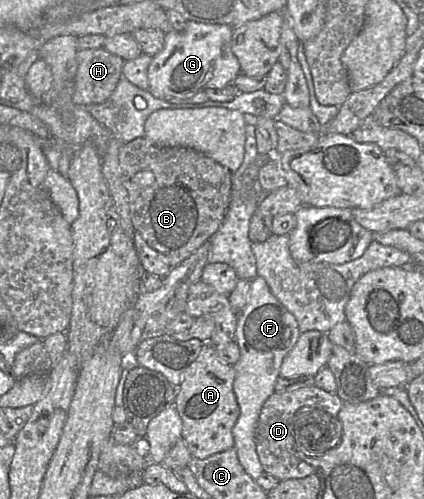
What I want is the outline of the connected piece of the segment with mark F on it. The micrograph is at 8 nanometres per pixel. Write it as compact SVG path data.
M259 275L251 280L248 303L238 314L235 341L240 348L240 359L233 366L236 371L233 390L240 407L240 416L233 428L234 448L244 470L257 480L264 473L255 441L261 409L275 392L283 360L302 333L295 316L273 295L265 279Z

